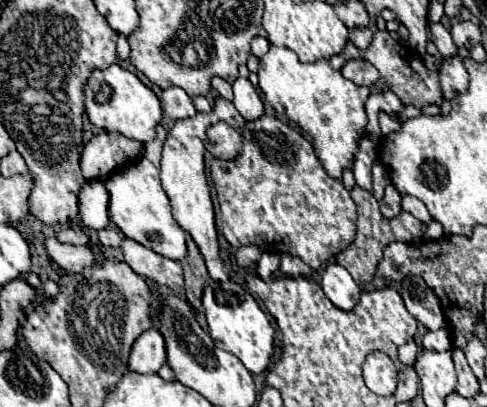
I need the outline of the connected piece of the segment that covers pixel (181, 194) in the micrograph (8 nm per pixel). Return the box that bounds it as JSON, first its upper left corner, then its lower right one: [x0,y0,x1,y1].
[160,96,246,282]

